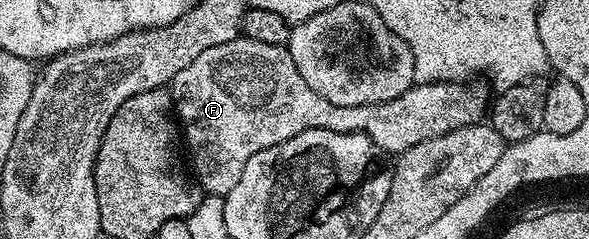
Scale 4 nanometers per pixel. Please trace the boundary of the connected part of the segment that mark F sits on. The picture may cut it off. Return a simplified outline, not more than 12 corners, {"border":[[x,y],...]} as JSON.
{"border":[[286,47],[204,49],[168,90],[193,178],[224,197],[308,129],[387,156],[477,123],[484,88],[332,105]]}

